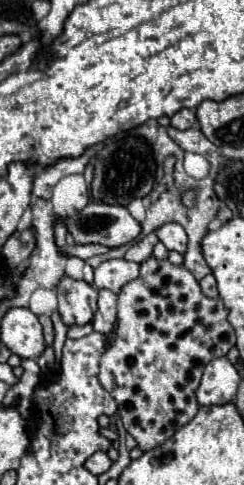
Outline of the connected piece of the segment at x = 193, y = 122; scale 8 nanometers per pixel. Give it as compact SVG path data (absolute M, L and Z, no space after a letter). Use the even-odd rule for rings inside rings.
M189 108L179 110L179 112L171 118L171 126L173 126L173 128L177 128L177 130L195 128L195 126L197 126L197 116L195 116L195 110L189 110Z

